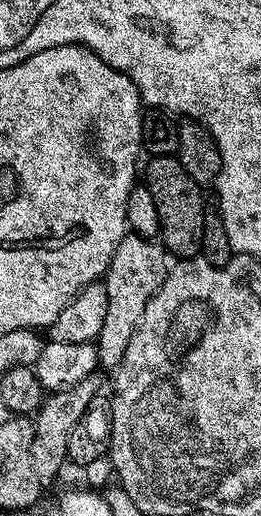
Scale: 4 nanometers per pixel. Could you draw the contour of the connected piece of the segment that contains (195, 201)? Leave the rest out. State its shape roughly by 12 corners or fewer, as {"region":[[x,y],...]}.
{"region":[[170,153],[146,167],[167,252],[193,259],[203,188]]}

